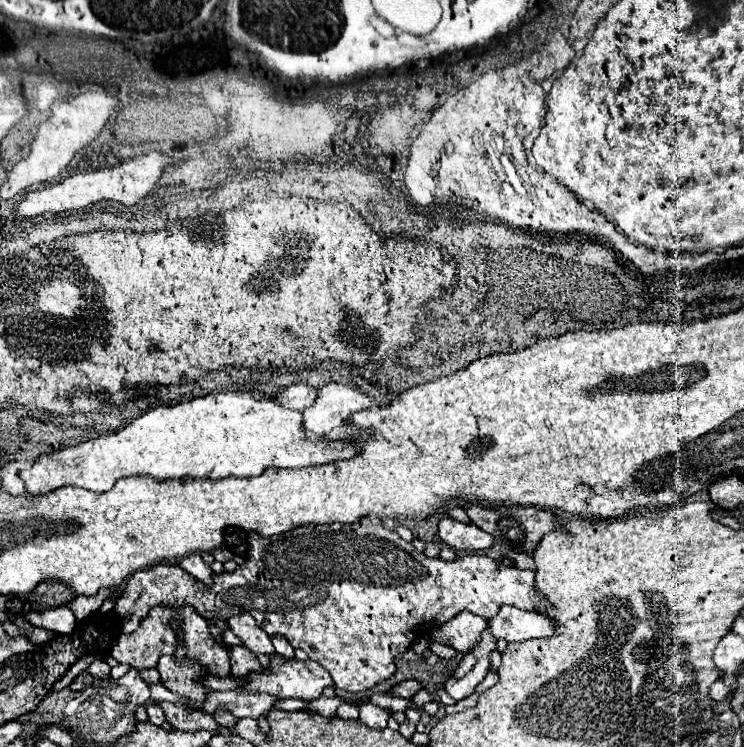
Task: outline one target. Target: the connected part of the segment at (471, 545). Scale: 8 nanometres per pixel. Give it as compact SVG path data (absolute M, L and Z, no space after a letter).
M442 519L438 525L440 541L454 551L480 551L492 547L492 535L476 525L460 523L454 519Z

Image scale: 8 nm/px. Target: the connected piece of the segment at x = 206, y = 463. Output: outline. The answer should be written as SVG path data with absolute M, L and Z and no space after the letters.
M246 391L246 393L210 393L210 395L204 395L204 397L196 397L192 401L186 401L186 403L176 403L176 405L158 405L154 409L148 409L144 415L136 417L128 427L124 427L122 431L116 431L116 433L110 433L110 435L100 435L96 439L90 439L90 441L84 441L84 443L78 443L78 445L72 445L72 447L66 447L66 449L60 449L60 451L54 451L54 453L48 453L48 455L40 455L34 465L30 469L22 469L18 473L18 477L24 481L26 485L26 493L28 495L46 495L58 487L64 487L64 485L76 485L76 487L84 487L88 491L94 491L94 493L102 493L102 491L108 491L116 479L120 477L152 477L156 481L182 481L182 479L212 479L212 481L220 481L220 479L228 479L228 477L254 477L254 475L260 475L260 471L264 471L266 467L306 467L306 465L320 465L320 463L330 463L330 461L336 461L336 459L350 459L352 455L356 455L356 447L354 445L346 445L344 441L330 441L330 439L316 439L316 437L308 437L302 433L302 413L300 411L290 411L290 409L282 409L282 407L276 407L274 399L272 397L266 397L264 393L258 393L258 391Z

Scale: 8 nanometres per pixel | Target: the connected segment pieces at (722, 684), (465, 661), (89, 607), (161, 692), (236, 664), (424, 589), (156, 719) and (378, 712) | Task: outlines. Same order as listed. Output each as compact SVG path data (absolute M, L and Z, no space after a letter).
M718 677L718 681L710 687L710 697L712 697L712 701L716 701L716 703L720 703L720 701L724 701L726 697L728 697L728 687L726 687L726 681L722 679L722 677Z
M484 631L480 639L480 647L472 655L464 655L458 669L444 683L444 689L452 699L460 701L474 693L478 683L482 683L482 679L488 673L490 653L494 651L494 647L496 647L496 641L492 641L488 631Z
M100 589L94 597L84 597L84 595L80 595L80 597L74 597L74 601L70 603L70 607L72 607L72 611L78 615L78 619L82 621L82 619L86 619L90 613L98 611L100 605L104 603L104 599L106 599L108 595L110 595L110 589Z
M150 685L150 701L162 703L162 701L182 701L186 703L186 699L174 691L164 689L164 685Z
M236 645L230 649L230 663L232 663L232 675L242 677L250 671L260 671L260 663L252 651L248 651L242 645Z
M360 519L358 523L352 523L352 525L342 525L342 523L332 523L332 525L304 525L296 531L290 531L288 535L276 535L276 537L260 537L256 533L250 533L248 535L248 543L250 543L250 555L248 559L232 573L220 573L220 575L214 575L214 585L212 589L204 587L200 581L196 581L190 573L186 573L180 565L154 565L150 569L144 569L144 571L136 571L130 579L128 579L128 585L124 589L124 593L120 595L120 599L116 601L116 607L114 607L114 613L118 617L122 617L124 625L122 625L122 631L124 633L132 633L140 627L142 619L148 615L148 611L156 605L192 605L196 607L196 611L200 615L204 615L204 619L230 619L232 615L236 613L246 613L250 609L250 615L256 619L256 623L260 623L260 627L264 627L264 631L272 637L272 635L284 635L292 647L300 647L308 653L308 657L312 661L318 661L334 679L334 685L348 691L348 693L360 693L360 691L366 691L370 687L374 687L376 683L388 679L392 673L394 673L394 657L398 653L404 653L408 647L412 647L416 641L420 641L424 635L432 633L434 629L438 629L442 623L454 619L458 613L462 611L470 611L474 615L480 615L484 619L492 619L502 605L514 605L518 609L552 609L552 603L548 599L544 599L544 595L540 595L540 591L536 589L536 575L534 571L530 569L518 569L518 567L506 567L486 555L466 555L462 559L454 559L450 563L442 561L442 559L428 559L424 553L418 553L412 543L406 543L396 531L388 531L384 529L382 523L374 523L370 519Z
M148 703L146 711L148 711L148 717L150 717L150 723L154 723L154 725L162 725L162 723L166 721L166 715L164 715L162 707L158 707L156 703Z
M364 703L360 707L360 721L364 725L368 725L370 729L386 729L386 721L388 721L388 711L384 711L378 705L372 703Z

